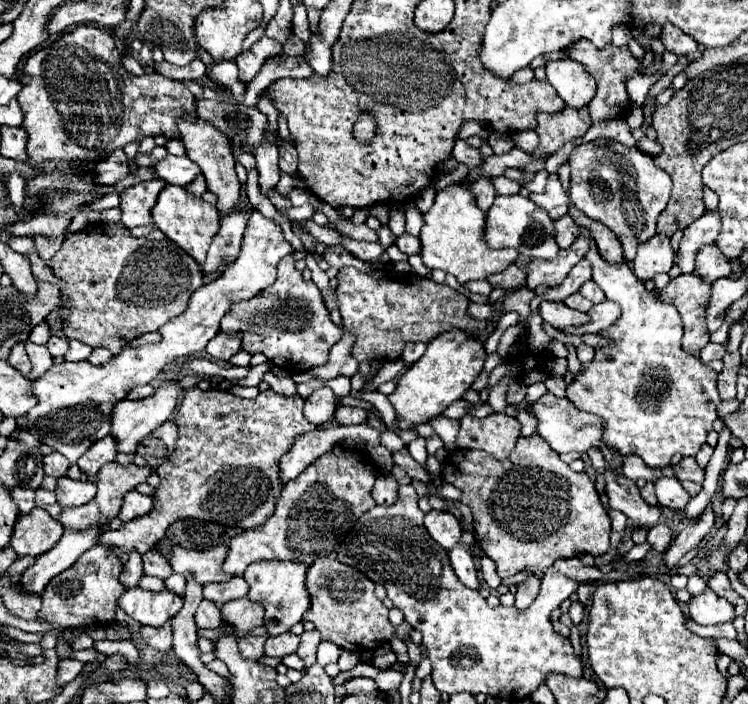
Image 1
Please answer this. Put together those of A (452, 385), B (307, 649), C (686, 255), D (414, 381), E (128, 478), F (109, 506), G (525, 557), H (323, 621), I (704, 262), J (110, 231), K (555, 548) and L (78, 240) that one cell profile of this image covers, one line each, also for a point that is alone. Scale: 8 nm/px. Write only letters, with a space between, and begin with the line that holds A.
A D
B
C
E F
G K
H
I
J L

